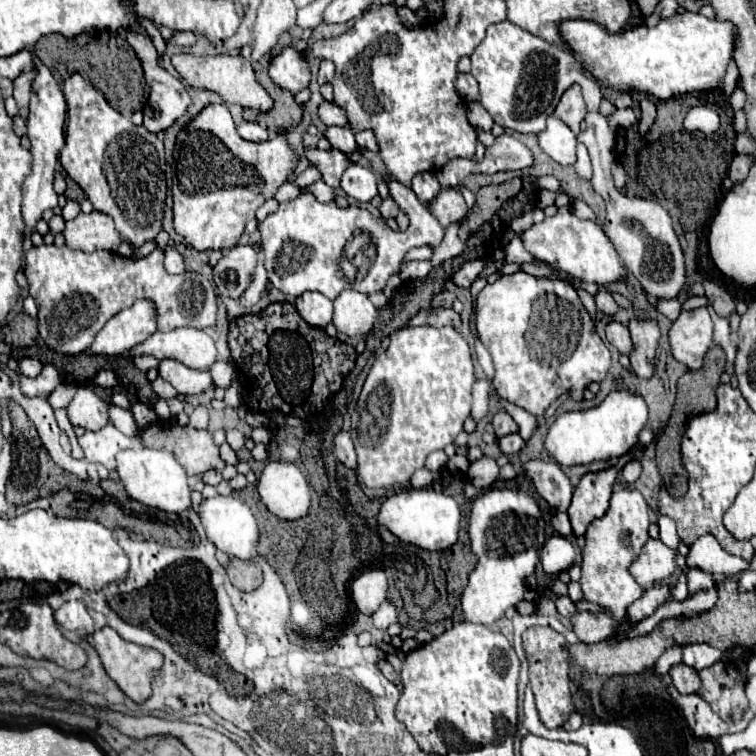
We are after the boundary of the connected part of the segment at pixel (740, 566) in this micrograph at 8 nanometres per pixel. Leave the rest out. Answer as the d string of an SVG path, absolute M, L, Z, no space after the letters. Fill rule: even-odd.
M702 535L690 547L686 563L688 563L688 567L700 567L702 571L708 571L714 575L726 575L726 577L748 569L748 561L726 553L718 545L716 537L710 537L710 535Z

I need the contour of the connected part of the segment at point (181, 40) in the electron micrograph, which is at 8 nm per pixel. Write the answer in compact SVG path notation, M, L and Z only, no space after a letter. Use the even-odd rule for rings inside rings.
M176 31L168 42L173 45L190 47L192 46L196 40L198 39L198 35L196 33L188 32L188 31Z

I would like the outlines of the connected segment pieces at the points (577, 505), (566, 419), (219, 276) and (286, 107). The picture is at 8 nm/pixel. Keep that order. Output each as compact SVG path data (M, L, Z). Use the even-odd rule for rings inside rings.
M622 457L616 467L608 469L608 471L600 471L600 473L588 473L580 479L580 483L574 491L574 497L572 497L572 505L568 509L572 533L576 537L582 537L586 527L590 525L590 521L602 517L606 513L612 485L616 483L616 477L626 461L628 461L628 457Z
M626 389L610 393L596 409L580 413L560 415L548 429L544 447L556 459L558 465L590 465L594 461L620 459L636 447L638 435L648 421L648 409L640 395L632 395Z
M236 245L226 249L214 267L214 283L222 297L238 299L254 277L258 257L252 245Z
M266 69L264 75L258 75L258 83L270 93L270 97L274 97L274 107L266 113L244 111L244 119L262 125L270 133L288 133L290 129L294 129L302 119L302 107L294 101L294 95L276 87L266 75Z

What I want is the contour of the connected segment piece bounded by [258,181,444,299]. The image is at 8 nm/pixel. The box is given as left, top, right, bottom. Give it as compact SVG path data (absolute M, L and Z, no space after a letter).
M388 181L388 187L400 189L400 197L404 197L404 213L410 217L410 225L402 233L392 231L384 219L376 219L368 209L356 205L346 209L340 209L334 203L322 205L312 195L300 195L280 203L280 209L258 225L266 257L264 265L272 287L292 297L300 297L306 291L318 291L328 299L334 299L342 289L356 289L358 293L372 295L386 287L386 281L398 271L402 257L412 247L430 245L436 249L444 239L444 227L432 217L428 207L418 201L410 187L404 187L398 181Z

